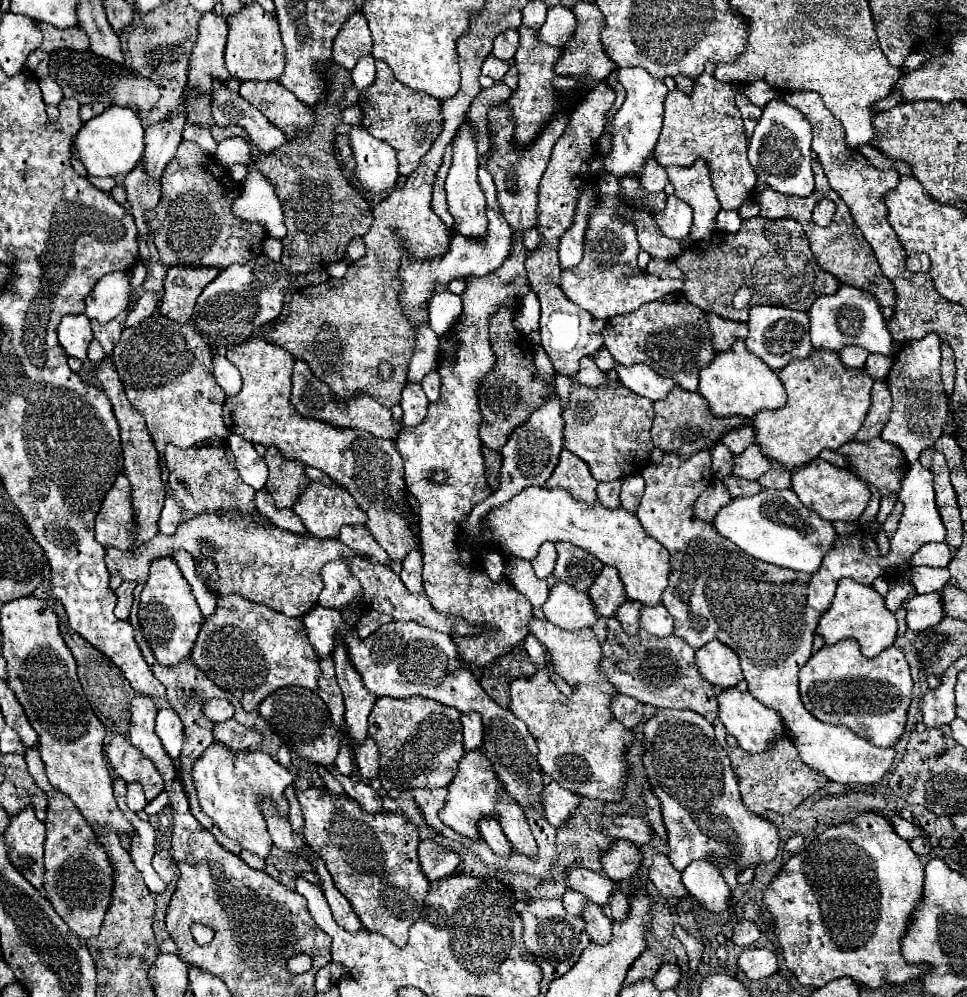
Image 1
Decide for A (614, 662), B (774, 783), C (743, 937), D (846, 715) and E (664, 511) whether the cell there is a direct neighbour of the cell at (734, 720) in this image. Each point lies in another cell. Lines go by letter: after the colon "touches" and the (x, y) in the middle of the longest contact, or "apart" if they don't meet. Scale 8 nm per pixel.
A: touches (717, 705)
B: touches (762, 751)
C: apart
D: apart
E: touches (773, 709)

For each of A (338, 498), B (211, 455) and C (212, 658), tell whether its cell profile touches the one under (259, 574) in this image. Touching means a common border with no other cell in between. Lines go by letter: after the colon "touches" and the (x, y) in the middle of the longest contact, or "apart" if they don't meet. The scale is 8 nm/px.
A: touches (322, 539)
B: touches (229, 510)
C: touches (260, 604)

